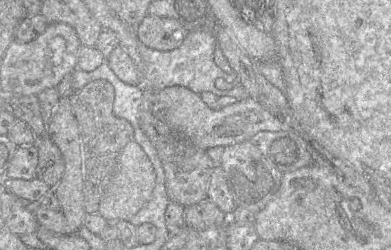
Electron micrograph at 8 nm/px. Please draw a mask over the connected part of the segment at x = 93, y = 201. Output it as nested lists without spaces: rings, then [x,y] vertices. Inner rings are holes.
[[[105,80],[89,82],[70,96],[70,104],[78,122],[85,152],[84,209],[86,214],[99,213],[101,199],[115,176],[118,158],[128,143],[134,140],[134,128],[113,111],[115,91]]]

